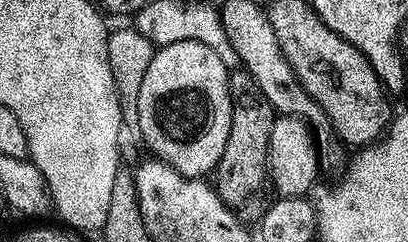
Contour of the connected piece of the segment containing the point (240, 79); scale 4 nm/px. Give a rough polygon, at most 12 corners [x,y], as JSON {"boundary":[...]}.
{"boundary":[[244,68],[229,71],[232,128],[216,189],[242,220],[267,205],[276,111]]}

